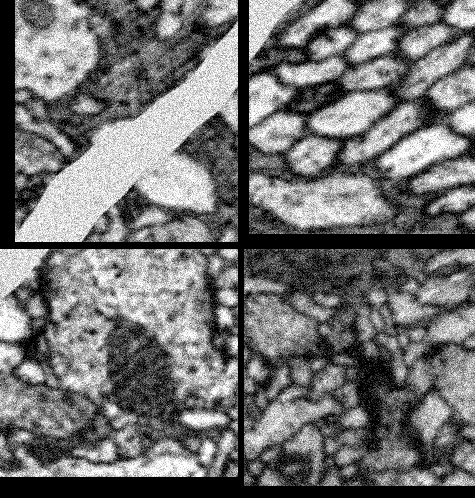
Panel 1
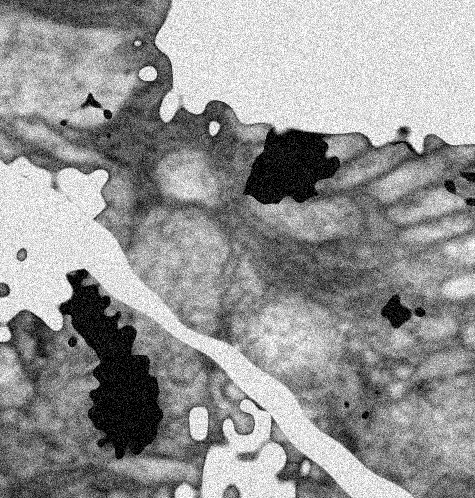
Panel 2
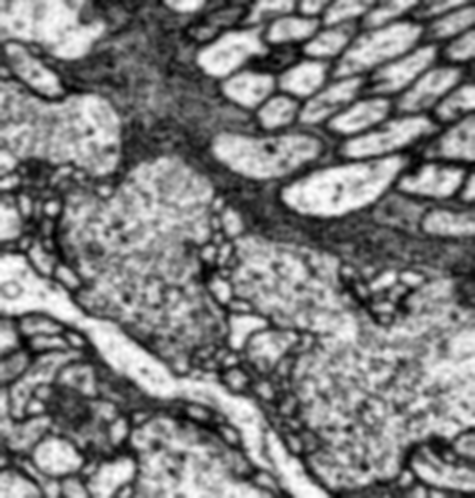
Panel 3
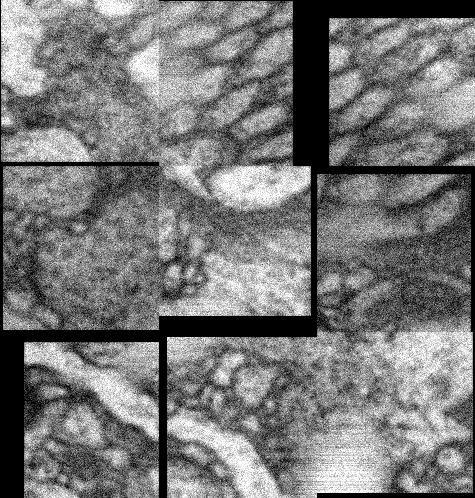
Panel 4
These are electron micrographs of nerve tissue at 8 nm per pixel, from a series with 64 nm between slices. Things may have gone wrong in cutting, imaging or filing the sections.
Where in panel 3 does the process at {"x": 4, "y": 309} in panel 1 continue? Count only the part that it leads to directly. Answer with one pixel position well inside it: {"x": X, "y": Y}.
{"x": 17, "y": 290}

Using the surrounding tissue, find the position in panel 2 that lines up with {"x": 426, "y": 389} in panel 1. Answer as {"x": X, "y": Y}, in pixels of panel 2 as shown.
{"x": 408, "y": 427}

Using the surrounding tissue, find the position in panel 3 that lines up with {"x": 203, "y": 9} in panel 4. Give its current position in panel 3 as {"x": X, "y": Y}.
{"x": 294, "y": 6}

